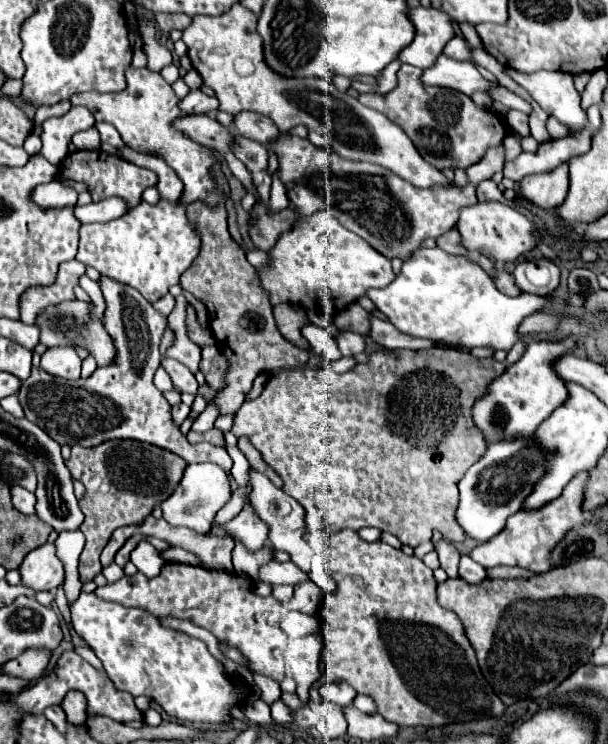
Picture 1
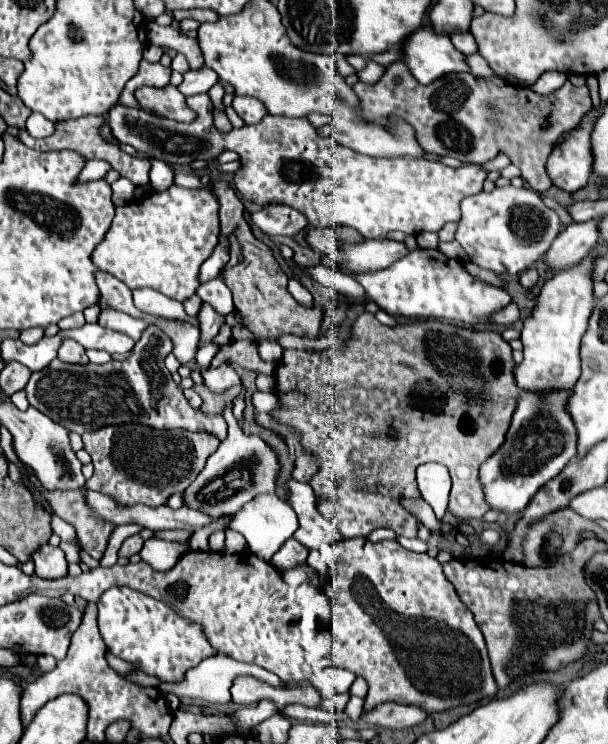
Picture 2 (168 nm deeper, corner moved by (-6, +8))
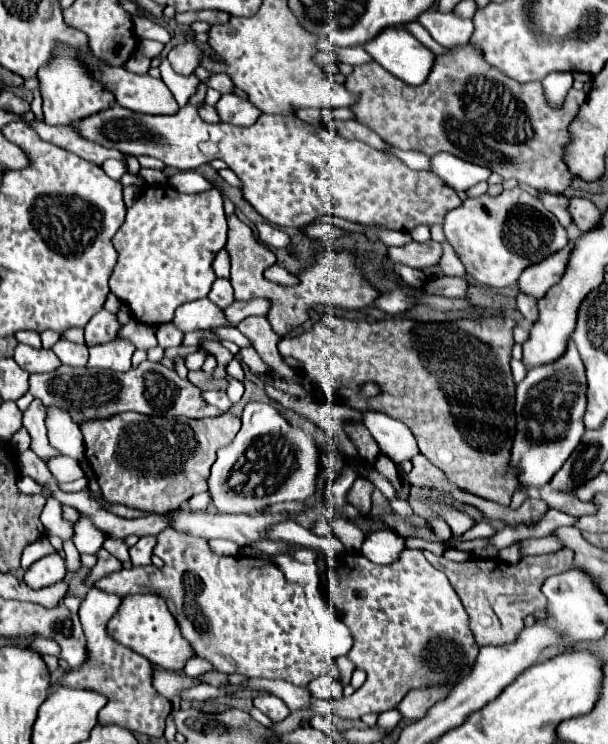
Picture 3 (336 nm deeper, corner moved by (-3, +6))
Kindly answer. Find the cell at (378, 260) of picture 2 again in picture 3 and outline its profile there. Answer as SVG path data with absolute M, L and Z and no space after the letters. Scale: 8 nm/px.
M429 240L429 242L409 242L401 248L387 248L387 258L399 266L405 264L409 268L417 268L417 270L425 270L429 266L435 266L439 262L443 254L441 244Z

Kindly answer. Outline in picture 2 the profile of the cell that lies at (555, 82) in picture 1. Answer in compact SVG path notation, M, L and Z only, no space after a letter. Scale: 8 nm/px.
M456 32L456 34L450 36L450 40L452 40L452 44L454 44L462 54L474 54L474 52L478 52L476 40L474 40L474 36L472 36L470 32Z

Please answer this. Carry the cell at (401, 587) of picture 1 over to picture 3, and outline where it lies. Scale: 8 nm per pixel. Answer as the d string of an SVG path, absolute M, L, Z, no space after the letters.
M403 550L399 558L387 566L375 564L359 552L343 552L335 558L335 564L325 576L325 586L333 610L337 610L337 616L353 636L347 658L355 668L367 672L365 684L353 696L329 702L335 716L357 720L363 714L387 712L393 710L409 690L445 684L453 686L473 670L479 646L469 628L469 616L447 576L433 568L421 550Z

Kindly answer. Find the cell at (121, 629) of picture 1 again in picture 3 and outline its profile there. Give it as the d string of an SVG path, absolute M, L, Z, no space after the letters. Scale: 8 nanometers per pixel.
M129 594L121 598L121 604L113 618L109 620L107 634L121 646L131 648L133 652L147 658L153 666L161 666L171 672L183 670L189 658L195 658L193 646L181 636L177 620L169 612L163 598L157 594Z

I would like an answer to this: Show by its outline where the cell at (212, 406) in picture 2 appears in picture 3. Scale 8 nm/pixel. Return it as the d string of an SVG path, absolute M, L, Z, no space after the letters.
M197 370L197 372L189 372L189 382L193 384L193 386L197 386L197 388L202 391L207 390L226 390L229 385L226 379L215 380L215 378L211 378L211 374L207 374L207 372L201 372L201 370Z

